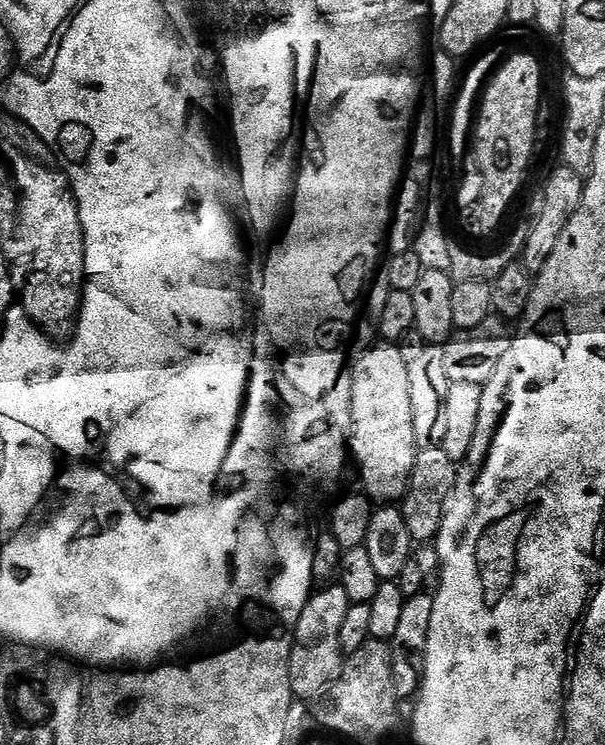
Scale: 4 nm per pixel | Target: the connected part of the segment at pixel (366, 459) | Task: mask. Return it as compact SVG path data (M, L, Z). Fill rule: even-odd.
M395 343L377 345L377 348L365 347L351 367L350 456L360 469L363 491L373 501L396 502L408 491L408 480L412 477L418 451L410 406L410 374L405 353Z

